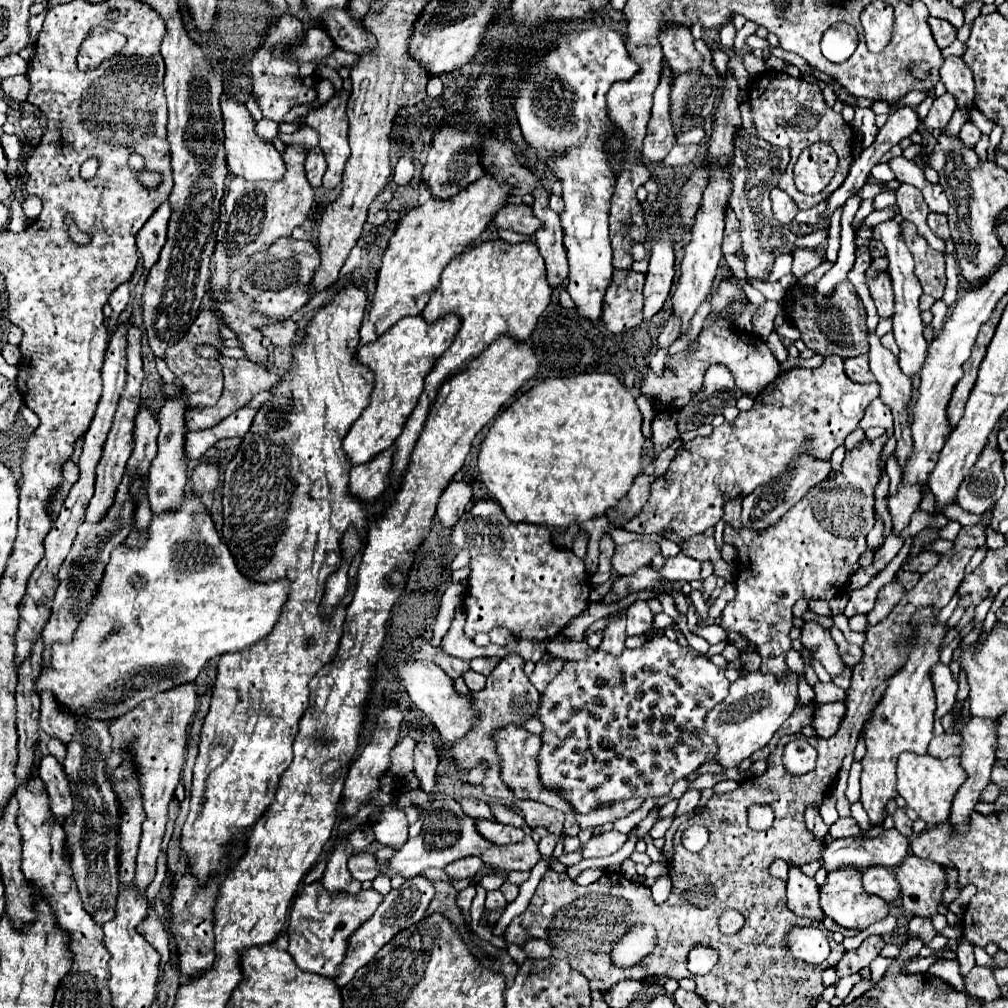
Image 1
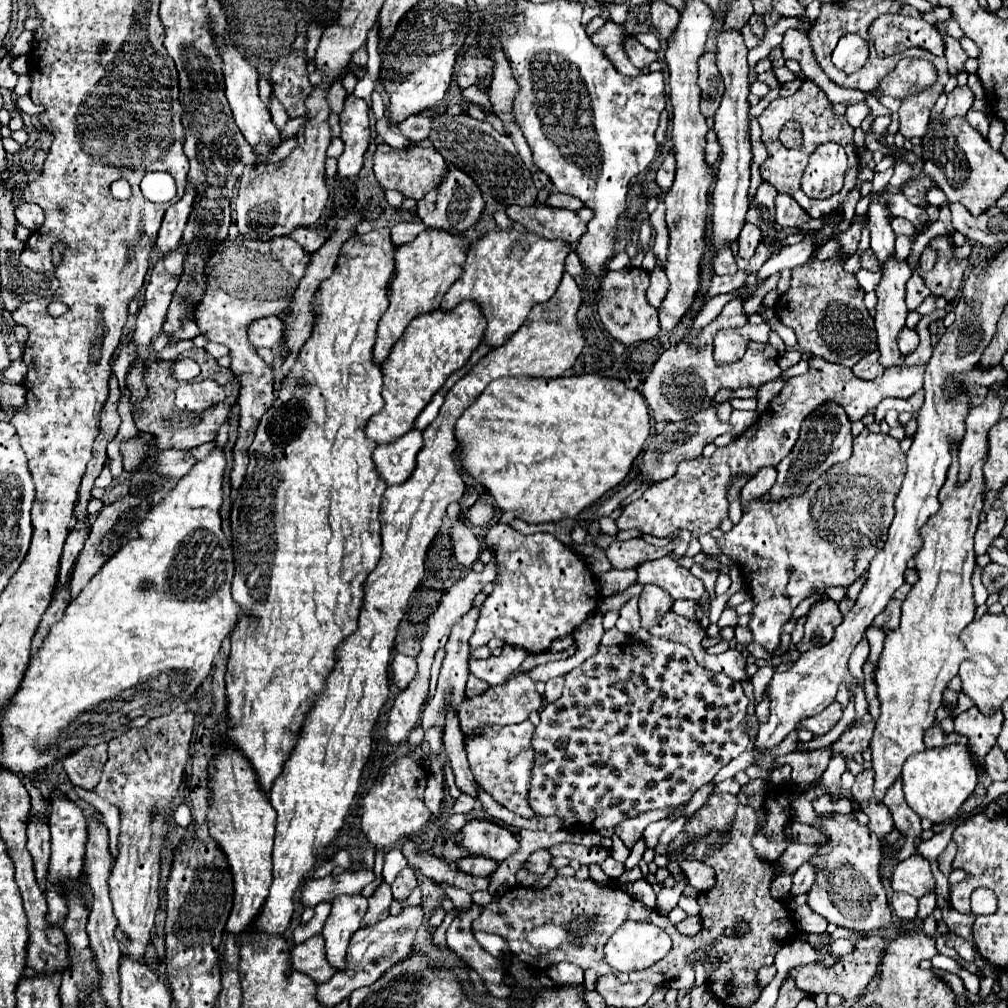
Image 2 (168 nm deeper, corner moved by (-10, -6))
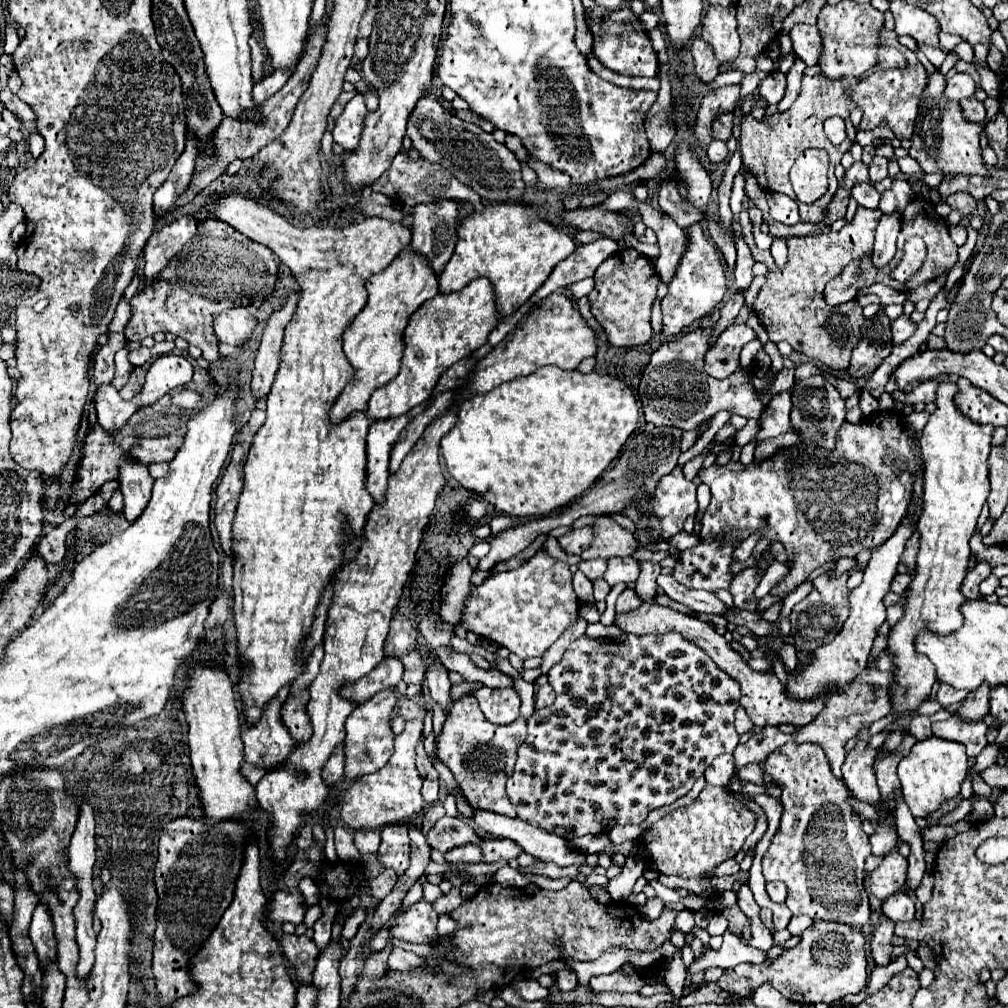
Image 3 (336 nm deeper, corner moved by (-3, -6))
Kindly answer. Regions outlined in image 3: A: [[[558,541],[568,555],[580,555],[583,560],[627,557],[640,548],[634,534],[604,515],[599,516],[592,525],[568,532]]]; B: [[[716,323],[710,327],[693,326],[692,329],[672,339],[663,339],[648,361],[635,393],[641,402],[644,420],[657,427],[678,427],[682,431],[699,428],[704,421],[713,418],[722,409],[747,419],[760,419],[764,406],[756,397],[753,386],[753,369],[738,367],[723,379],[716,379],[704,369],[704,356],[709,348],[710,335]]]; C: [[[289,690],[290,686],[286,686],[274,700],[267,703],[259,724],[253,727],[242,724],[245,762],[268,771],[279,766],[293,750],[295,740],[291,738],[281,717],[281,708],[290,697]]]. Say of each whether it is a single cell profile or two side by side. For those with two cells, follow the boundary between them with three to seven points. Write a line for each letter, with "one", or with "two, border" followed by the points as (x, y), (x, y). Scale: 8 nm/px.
A: two, border (592, 525), (594, 537), (590, 546), (581, 555)
B: one
C: one

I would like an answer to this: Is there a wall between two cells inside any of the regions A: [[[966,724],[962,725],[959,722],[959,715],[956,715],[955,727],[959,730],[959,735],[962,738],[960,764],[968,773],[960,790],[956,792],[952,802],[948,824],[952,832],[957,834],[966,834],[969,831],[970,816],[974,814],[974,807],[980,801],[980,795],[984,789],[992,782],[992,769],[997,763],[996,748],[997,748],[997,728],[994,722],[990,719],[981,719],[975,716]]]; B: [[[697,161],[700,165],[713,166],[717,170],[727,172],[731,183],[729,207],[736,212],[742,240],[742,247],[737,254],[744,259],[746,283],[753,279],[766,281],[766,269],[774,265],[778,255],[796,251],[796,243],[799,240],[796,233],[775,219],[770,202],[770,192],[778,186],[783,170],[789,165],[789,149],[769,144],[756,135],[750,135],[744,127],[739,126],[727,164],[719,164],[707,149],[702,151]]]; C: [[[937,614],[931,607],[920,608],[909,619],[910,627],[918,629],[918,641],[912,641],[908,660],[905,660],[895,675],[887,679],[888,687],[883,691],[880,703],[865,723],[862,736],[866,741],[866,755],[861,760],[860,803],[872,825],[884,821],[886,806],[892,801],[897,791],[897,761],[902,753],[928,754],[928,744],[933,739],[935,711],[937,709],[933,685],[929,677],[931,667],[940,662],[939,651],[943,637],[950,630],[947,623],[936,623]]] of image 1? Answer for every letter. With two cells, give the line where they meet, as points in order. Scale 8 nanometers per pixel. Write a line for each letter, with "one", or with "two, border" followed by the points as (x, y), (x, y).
A: one
B: one
C: one

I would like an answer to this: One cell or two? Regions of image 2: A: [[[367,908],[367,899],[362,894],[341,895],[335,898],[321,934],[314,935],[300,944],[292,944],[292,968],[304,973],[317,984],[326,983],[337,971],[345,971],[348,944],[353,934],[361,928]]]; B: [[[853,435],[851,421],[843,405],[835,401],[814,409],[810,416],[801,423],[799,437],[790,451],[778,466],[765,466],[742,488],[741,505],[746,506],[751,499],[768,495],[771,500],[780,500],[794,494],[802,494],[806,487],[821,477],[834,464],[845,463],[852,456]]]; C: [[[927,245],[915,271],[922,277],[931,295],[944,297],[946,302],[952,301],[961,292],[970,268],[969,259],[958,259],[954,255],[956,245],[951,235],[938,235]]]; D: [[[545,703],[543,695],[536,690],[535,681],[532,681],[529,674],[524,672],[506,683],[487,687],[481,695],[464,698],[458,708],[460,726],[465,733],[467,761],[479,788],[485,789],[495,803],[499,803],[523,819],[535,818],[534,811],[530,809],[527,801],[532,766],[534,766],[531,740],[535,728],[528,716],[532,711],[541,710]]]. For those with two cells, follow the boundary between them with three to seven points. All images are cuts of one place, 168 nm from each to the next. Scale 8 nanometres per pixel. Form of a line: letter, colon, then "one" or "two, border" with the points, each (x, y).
A: two, border (322, 934), (325, 958), (336, 972)
B: two, border (777, 466), (776, 478), (768, 494)
C: two, border (928, 246), (936, 253), (933, 267), (930, 270), (924, 270), (918, 266)
D: two, border (528, 719), (525, 718), (520, 722), (502, 725), (494, 723), (482, 724), (465, 738)

